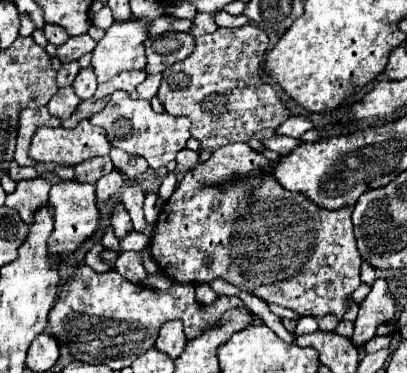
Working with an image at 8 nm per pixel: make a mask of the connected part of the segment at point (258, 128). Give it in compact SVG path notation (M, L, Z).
M245 25L239 29L219 27L211 35L197 37L191 57L171 65L171 69L163 73L157 97L161 99L161 105L169 115L185 115L191 119L191 135L201 141L201 151L215 151L235 141L249 141L251 137L271 137L275 135L275 129L289 117L289 109L277 99L273 87L267 85L261 77L267 45L269 39L265 31L255 25Z

